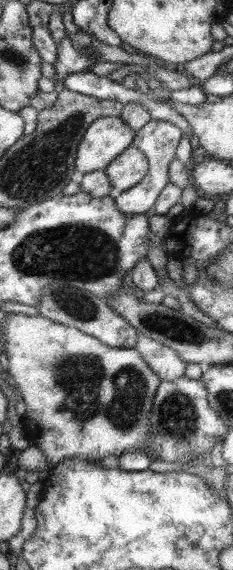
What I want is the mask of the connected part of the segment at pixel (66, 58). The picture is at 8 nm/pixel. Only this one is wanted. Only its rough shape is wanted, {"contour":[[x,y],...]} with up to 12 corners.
{"contour":[[67,33],[57,44],[55,76],[88,72],[103,58],[96,48],[78,49]]}

